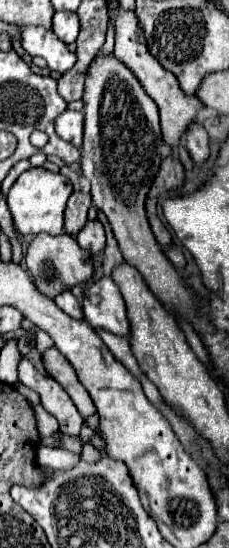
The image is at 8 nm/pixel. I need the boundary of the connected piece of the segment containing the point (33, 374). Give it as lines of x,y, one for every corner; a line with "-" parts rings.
22,358
18,362
18,382
22,382
24,386
28,386
40,394
42,408
58,420
60,432
66,432
68,436
80,434
84,420
76,412
76,406
70,400
70,396
64,392
64,388
60,388
60,384
56,380
44,376
26,358

